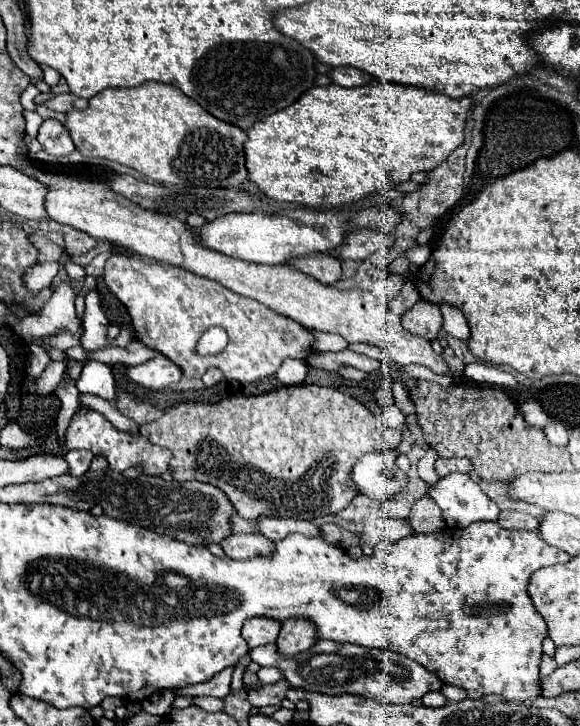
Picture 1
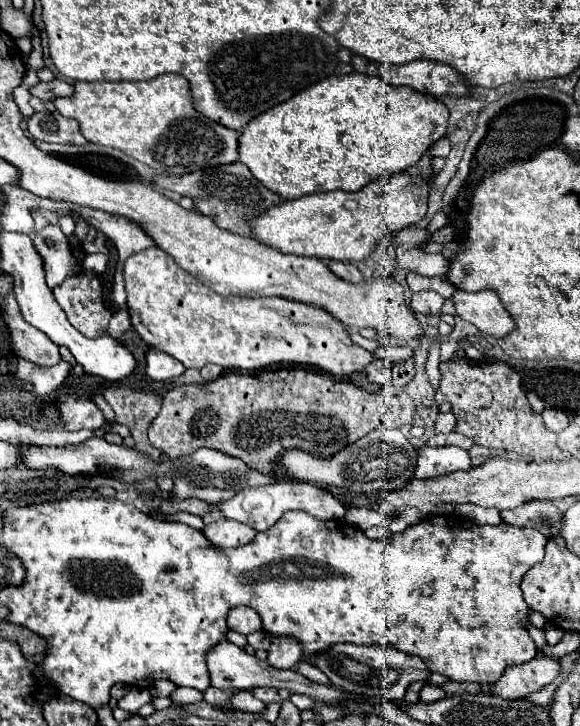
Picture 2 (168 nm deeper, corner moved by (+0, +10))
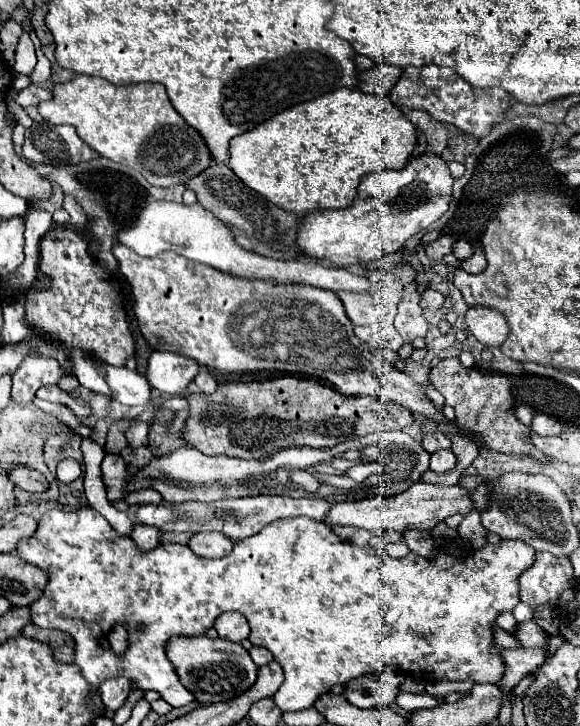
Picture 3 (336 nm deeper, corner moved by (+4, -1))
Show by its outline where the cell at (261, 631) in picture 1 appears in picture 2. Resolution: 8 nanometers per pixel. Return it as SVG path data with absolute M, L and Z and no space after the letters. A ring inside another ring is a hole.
M237 606L229 612L229 618L227 618L227 626L233 630L233 632L239 632L239 634L251 634L251 632L257 632L263 628L263 622L261 622L261 616L251 608L251 606Z

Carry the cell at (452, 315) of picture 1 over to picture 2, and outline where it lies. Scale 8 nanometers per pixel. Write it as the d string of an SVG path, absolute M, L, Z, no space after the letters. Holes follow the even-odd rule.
M455 290L451 300L453 300L457 316L465 322L475 324L483 334L503 338L515 328L511 316L503 308L503 304L495 296L495 292Z

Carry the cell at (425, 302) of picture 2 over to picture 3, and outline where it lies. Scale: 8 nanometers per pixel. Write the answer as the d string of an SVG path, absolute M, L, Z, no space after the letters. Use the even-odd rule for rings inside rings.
M427 287L421 295L421 307L423 309L441 309L445 303L445 295L439 293L437 289L433 287Z

